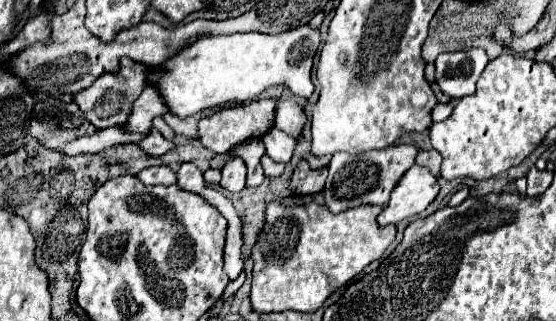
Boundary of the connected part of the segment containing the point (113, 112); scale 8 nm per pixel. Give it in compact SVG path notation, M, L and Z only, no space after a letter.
M122 58L120 60L120 72L118 74L104 74L100 76L90 88L84 88L74 96L74 102L80 106L80 110L86 114L86 118L96 128L108 128L108 126L122 126L128 116L132 114L132 104L144 90L144 64L136 64L134 60Z

